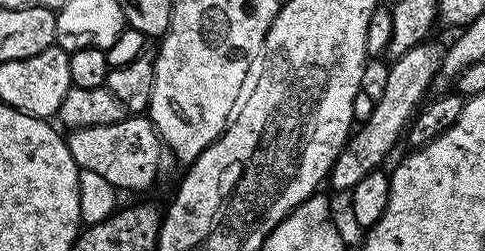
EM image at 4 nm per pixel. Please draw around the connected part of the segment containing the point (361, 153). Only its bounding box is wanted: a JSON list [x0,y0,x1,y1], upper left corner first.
[328,43,446,194]

